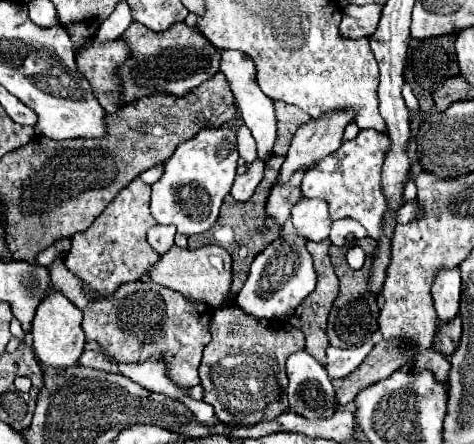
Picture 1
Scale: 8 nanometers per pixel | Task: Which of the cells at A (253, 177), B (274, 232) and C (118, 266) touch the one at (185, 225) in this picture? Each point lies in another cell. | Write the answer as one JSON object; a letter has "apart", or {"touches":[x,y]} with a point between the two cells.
{"A":{"touches":[232,184]},"B":{"touches":[214,222]},"C":{"touches":[149,206]}}

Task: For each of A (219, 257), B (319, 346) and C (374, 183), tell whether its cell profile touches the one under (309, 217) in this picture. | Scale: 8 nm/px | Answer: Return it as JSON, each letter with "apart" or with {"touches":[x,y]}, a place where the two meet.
{"A":"apart","B":{"touches":[317,241]},"C":{"touches":[326,203]}}

